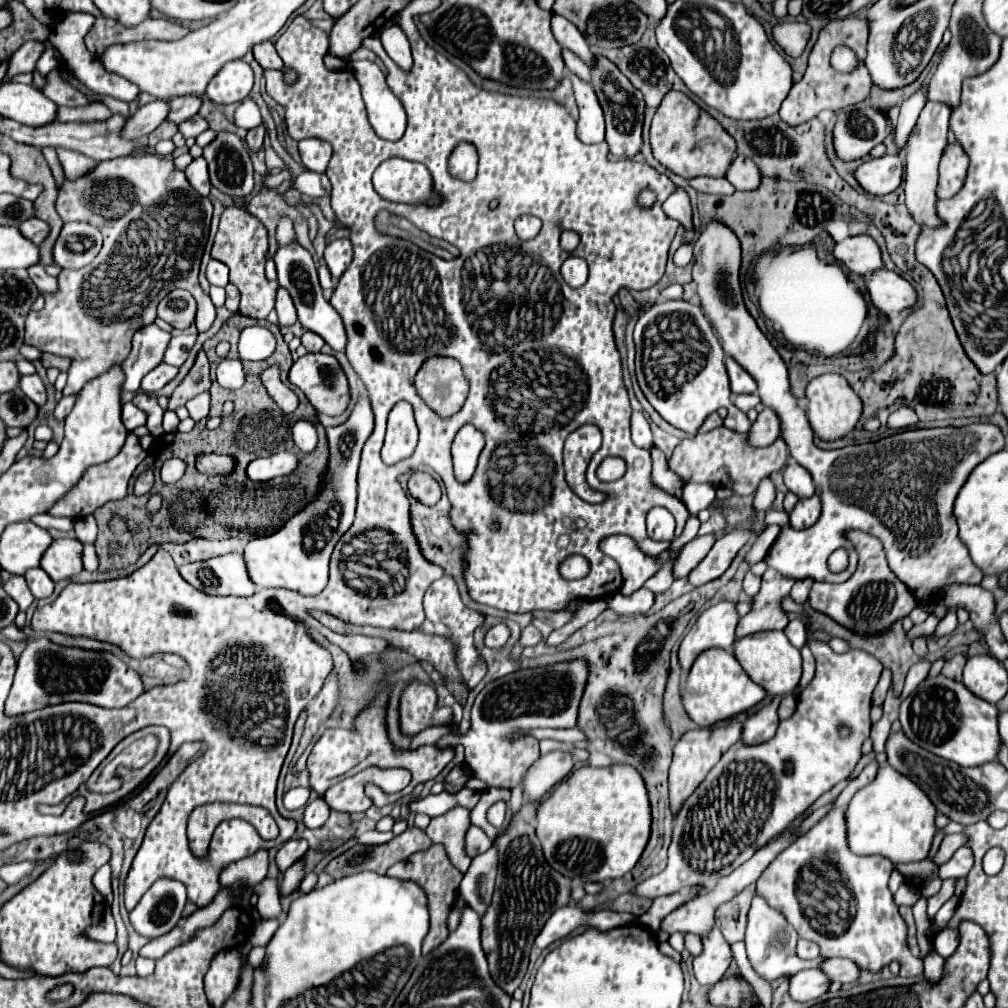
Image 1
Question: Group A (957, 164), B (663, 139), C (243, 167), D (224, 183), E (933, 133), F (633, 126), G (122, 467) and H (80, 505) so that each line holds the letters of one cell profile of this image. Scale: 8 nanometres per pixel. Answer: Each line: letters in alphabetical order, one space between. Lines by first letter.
A
B
C D
E
F
G H

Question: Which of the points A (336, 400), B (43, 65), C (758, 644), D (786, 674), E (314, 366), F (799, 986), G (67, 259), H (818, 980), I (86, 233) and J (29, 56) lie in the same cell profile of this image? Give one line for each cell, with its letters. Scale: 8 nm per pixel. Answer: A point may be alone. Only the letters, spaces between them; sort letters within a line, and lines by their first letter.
A E
B
C D
F H
G I
J

